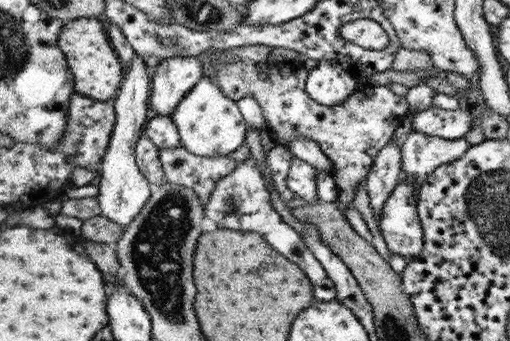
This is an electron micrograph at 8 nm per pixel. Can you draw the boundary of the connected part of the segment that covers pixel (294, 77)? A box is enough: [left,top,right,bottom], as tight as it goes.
[209,51,410,207]

